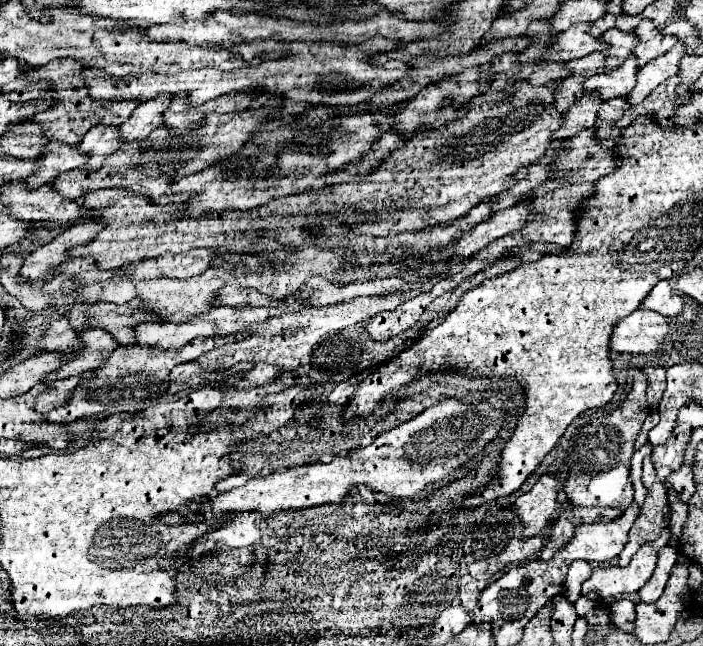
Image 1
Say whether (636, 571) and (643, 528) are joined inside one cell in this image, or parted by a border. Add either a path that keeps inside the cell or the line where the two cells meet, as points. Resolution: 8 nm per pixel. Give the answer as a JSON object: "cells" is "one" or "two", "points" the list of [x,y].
{"cells":"two","points":[[619,565],[620,567],[628,566],[631,558],[633,558],[643,544],[655,541],[659,534],[669,527]]}

